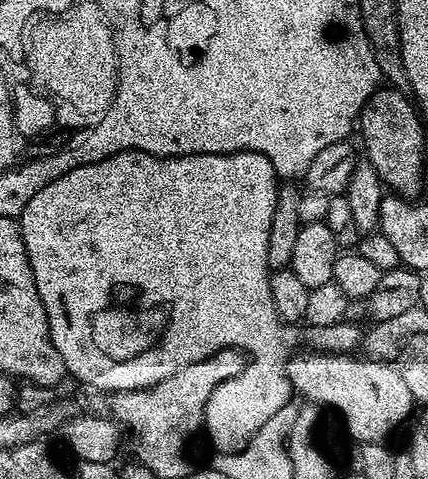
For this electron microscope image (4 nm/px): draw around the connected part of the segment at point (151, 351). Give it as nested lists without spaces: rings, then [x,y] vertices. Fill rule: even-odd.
[[[120,151],[94,163],[79,165],[63,173],[63,177],[55,177],[51,185],[43,185],[43,189],[39,189],[39,193],[35,193],[31,201],[27,201],[20,213],[19,222],[31,273],[35,277],[35,289],[39,289],[39,297],[47,313],[49,336],[59,357],[63,357],[66,372],[72,378],[74,375],[79,382],[86,383],[89,387],[98,387],[101,393],[108,393],[150,387],[195,361],[208,359],[217,351],[235,349],[238,343],[245,343],[242,352],[247,347],[253,347],[253,351],[261,355],[261,363],[265,363],[265,375],[269,375],[269,379],[277,379],[277,371],[281,371],[281,359],[288,363],[294,352],[300,348],[297,347],[300,343],[305,346],[302,348],[314,351],[332,351],[334,354],[356,352],[363,343],[363,327],[360,327],[360,322],[342,321],[326,327],[305,325],[300,331],[302,327],[286,323],[279,317],[275,301],[271,301],[268,237],[275,215],[278,188],[277,170],[271,165],[271,161],[267,161],[267,157],[258,151],[236,151],[230,155],[164,157],[146,151]]]

